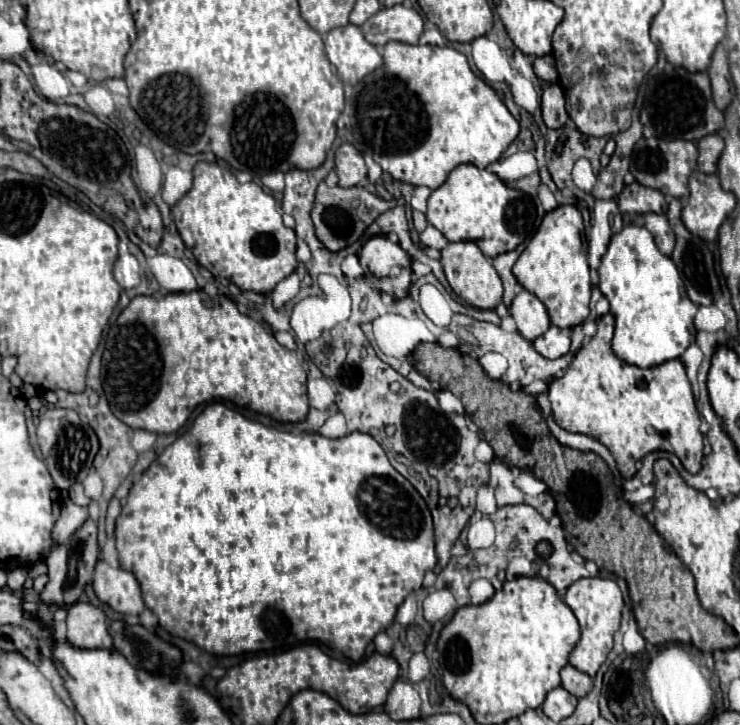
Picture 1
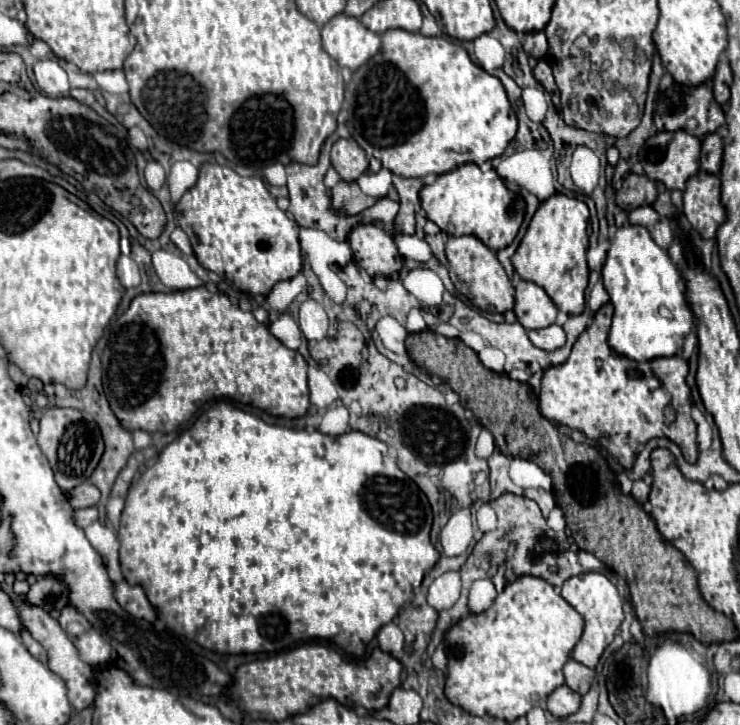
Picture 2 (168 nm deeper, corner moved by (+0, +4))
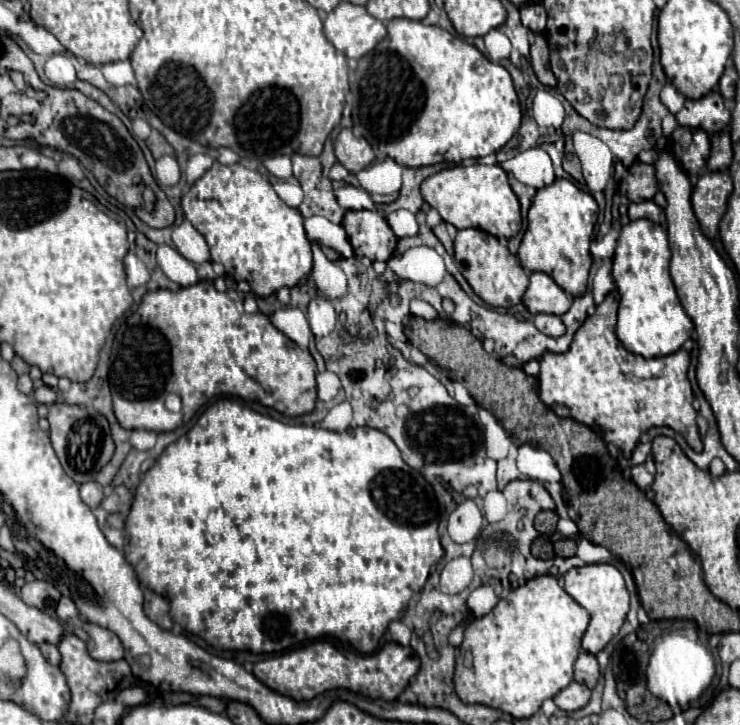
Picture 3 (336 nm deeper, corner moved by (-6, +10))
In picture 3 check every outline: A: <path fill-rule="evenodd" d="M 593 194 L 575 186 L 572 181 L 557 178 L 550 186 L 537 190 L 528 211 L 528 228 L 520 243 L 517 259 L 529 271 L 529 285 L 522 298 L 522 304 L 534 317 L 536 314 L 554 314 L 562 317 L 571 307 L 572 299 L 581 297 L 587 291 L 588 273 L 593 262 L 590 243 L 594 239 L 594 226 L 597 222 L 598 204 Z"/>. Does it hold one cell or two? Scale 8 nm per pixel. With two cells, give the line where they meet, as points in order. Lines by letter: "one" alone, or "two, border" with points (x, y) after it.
A: two, border (529, 273), (532, 271), (547, 273), (572, 298)

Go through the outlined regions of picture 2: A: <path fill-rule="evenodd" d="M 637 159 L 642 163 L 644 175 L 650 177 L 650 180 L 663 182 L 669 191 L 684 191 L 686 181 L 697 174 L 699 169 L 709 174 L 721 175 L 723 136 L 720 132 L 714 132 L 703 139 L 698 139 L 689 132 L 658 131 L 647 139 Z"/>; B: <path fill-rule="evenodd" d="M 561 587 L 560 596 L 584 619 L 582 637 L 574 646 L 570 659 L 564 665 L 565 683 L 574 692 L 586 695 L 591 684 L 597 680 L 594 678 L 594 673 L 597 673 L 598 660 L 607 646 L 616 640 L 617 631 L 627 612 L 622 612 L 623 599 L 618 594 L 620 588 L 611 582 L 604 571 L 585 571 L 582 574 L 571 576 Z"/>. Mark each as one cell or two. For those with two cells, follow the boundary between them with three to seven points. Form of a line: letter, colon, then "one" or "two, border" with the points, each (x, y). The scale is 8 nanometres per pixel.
A: two, border (701, 139), (699, 159), (701, 168)
B: two, border (571, 658), (583, 663), (595, 669)

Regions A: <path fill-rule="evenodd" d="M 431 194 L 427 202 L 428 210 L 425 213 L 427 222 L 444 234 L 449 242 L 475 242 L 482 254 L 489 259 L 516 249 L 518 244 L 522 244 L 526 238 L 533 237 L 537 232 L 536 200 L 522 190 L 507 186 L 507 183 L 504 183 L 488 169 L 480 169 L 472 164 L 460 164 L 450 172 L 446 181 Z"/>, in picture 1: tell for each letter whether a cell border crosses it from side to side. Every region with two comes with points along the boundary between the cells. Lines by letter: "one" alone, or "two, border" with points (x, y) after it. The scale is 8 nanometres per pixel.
A: one

